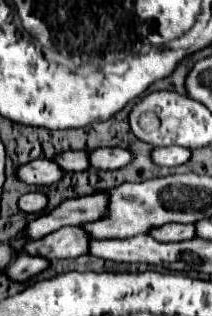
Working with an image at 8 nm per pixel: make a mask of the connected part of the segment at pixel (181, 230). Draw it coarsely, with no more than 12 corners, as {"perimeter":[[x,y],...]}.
{"perimeter":[[163,224],[149,236],[159,242],[195,238],[193,224]]}

